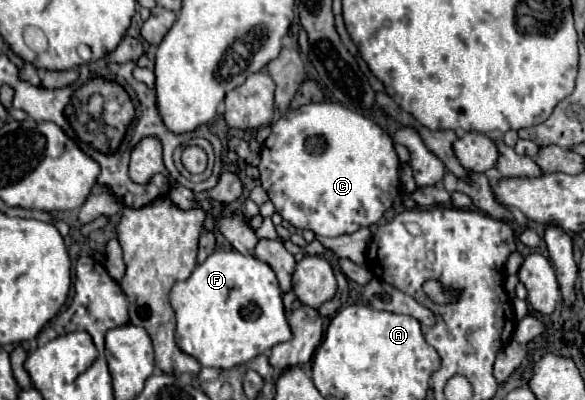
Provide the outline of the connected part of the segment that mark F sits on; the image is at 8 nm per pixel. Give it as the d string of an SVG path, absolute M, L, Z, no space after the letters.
M214 251L186 281L172 287L170 303L178 323L178 347L204 367L230 369L244 365L274 345L292 339L274 271L264 261L244 257L238 251Z

